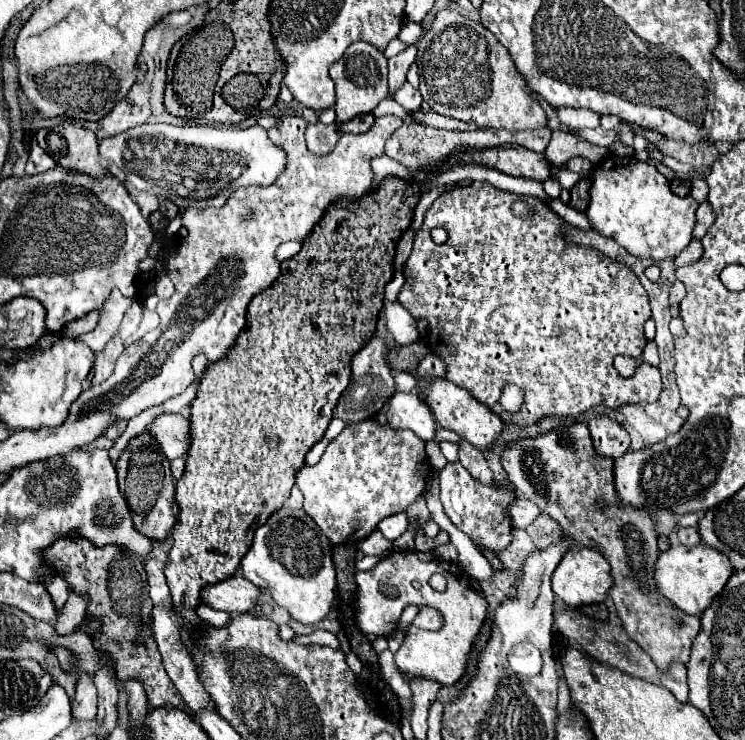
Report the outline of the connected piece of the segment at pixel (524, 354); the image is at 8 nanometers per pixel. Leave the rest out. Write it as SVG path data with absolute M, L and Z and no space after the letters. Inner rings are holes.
M474 181L472 185L466 187L456 187L452 191L446 191L444 195L440 195L424 213L424 223L422 227L416 231L414 235L414 247L412 247L412 255L406 261L404 267L404 277L406 283L398 295L398 301L406 307L406 311L414 317L414 319L426 319L428 321L428 349L442 357L442 361L446 363L446 379L458 387L464 387L476 401L484 403L490 411L494 411L496 415L502 417L504 423L508 425L518 425L518 427L526 427L526 425L536 425L540 419L544 417L580 417L586 411L592 411L594 407L604 407L604 409L618 409L622 405L628 403L654 403L662 391L662 379L660 379L660 371L658 367L640 361L636 373L632 377L622 377L616 369L614 369L614 357L616 355L626 355L626 357L642 357L642 351L646 347L646 337L644 337L644 329L642 325L650 319L650 303L648 303L648 295L644 291L644 287L638 283L640 279L636 277L636 273L630 267L624 267L620 261L616 259L608 259L608 255L600 255L600 251L596 249L588 249L588 247L580 247L576 243L568 243L568 239L564 239L564 231L568 231L568 223L558 217L544 201L534 199L534 197L520 197L514 193L506 193L500 189L494 189L490 183L486 181ZM516 199L526 199L532 207L534 207L534 215L530 219L520 219L514 217L510 205ZM436 227L444 227L448 231L448 241L444 245L436 245L430 237L430 231ZM504 385L518 385L520 389L524 389L524 405L520 409L520 413L510 415L506 413L500 403L500 389Z

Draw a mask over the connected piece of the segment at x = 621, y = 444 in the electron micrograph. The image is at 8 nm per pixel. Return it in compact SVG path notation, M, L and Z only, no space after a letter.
M604 415L592 417L588 421L588 429L590 429L592 443L596 445L598 455L604 455L604 457L610 457L610 459L616 461L630 447L628 433L622 429L622 425L618 425L610 417L604 417Z

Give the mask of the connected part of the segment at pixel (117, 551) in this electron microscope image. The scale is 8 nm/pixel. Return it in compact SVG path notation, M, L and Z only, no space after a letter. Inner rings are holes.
M78 535L56 541L50 549L44 551L44 561L46 565L56 567L58 575L62 575L68 581L70 589L74 589L76 593L90 595L88 613L102 619L102 631L94 637L94 643L96 643L96 649L112 653L112 657L116 659L118 679L140 681L146 689L146 695L152 707L182 709L196 721L196 715L186 707L178 689L170 681L162 665L162 657L156 647L156 641L146 629L146 621L150 619L154 605L148 597L144 565L134 555L128 555L122 547L116 547L116 545L94 547L88 539L82 539ZM142 629L146 629L144 645L134 645L134 639Z

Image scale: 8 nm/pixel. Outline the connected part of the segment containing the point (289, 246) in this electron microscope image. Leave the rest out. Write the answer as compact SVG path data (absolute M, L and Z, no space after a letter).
M289 241L281 244L276 251L276 258L283 262L298 253L301 249L301 243L298 241Z

